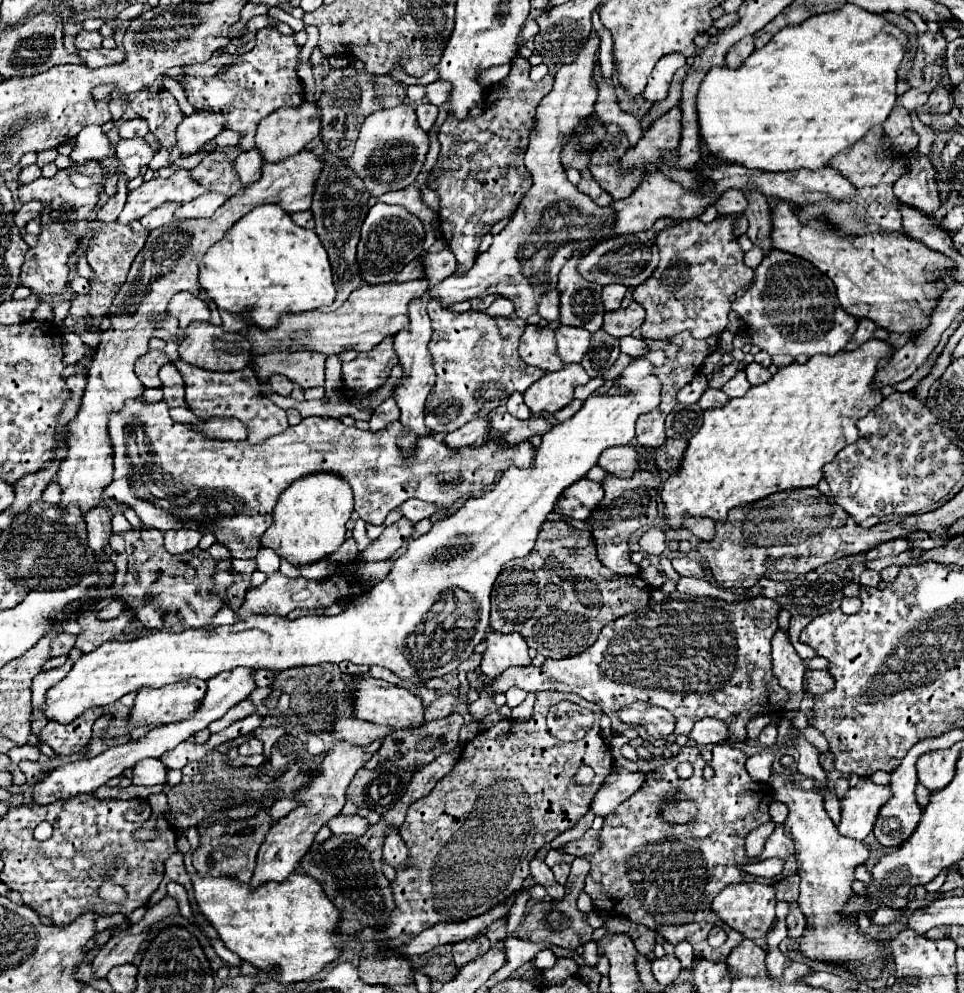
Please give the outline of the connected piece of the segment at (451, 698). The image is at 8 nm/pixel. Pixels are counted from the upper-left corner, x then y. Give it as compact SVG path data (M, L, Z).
M441 695L441 697L437 697L437 699L425 709L425 721L447 717L457 703L459 703L459 697L457 697L457 695Z

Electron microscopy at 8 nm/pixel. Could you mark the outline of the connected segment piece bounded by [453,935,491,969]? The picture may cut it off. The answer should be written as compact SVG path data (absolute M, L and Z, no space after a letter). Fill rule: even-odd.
M487 935L453 943L453 959L455 959L455 965L459 969L465 967L465 963L471 963L475 957L483 955L485 951L489 951L489 947L491 947L491 943L489 943Z

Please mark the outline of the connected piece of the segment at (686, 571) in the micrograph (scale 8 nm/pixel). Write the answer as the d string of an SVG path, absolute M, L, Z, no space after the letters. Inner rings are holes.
M681 557L681 559L673 559L673 567L677 569L677 573L687 575L687 577L697 577L697 579L707 579L705 573L705 565L701 561L695 561L691 557Z

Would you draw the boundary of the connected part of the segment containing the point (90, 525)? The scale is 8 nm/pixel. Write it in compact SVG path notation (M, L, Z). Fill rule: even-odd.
M95 507L93 511L83 513L85 523L87 523L87 537L89 537L89 547L99 553L111 535L111 515L103 507Z

